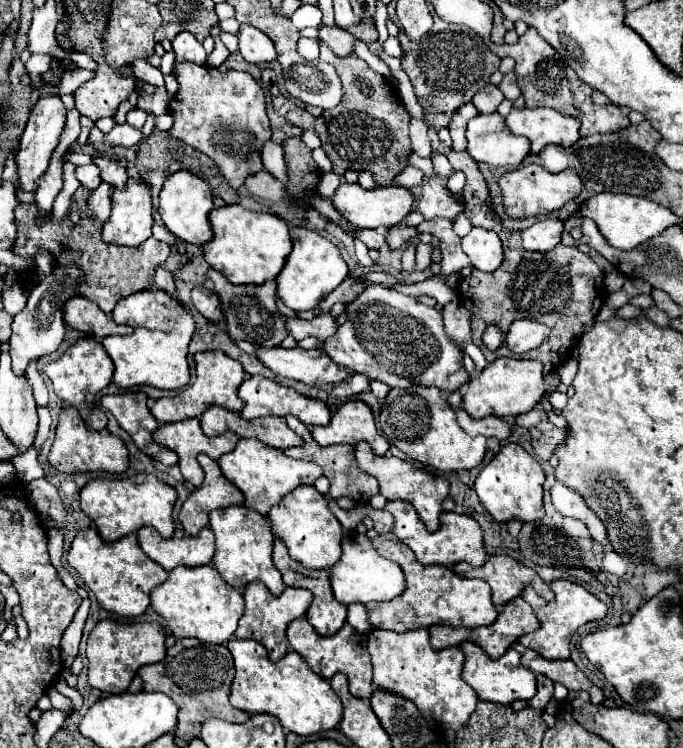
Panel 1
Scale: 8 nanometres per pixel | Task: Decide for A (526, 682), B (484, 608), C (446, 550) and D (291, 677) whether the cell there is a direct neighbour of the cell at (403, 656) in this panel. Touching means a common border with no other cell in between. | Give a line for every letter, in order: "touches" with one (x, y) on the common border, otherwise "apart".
A: touches (462, 674)
B: touches (400, 631)
C: apart
D: apart

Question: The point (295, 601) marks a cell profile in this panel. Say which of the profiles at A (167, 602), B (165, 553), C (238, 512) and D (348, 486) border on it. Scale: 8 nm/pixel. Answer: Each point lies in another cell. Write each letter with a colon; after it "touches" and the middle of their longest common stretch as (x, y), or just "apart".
A: touches (241, 615)
B: apart
C: touches (265, 586)
D: apart

